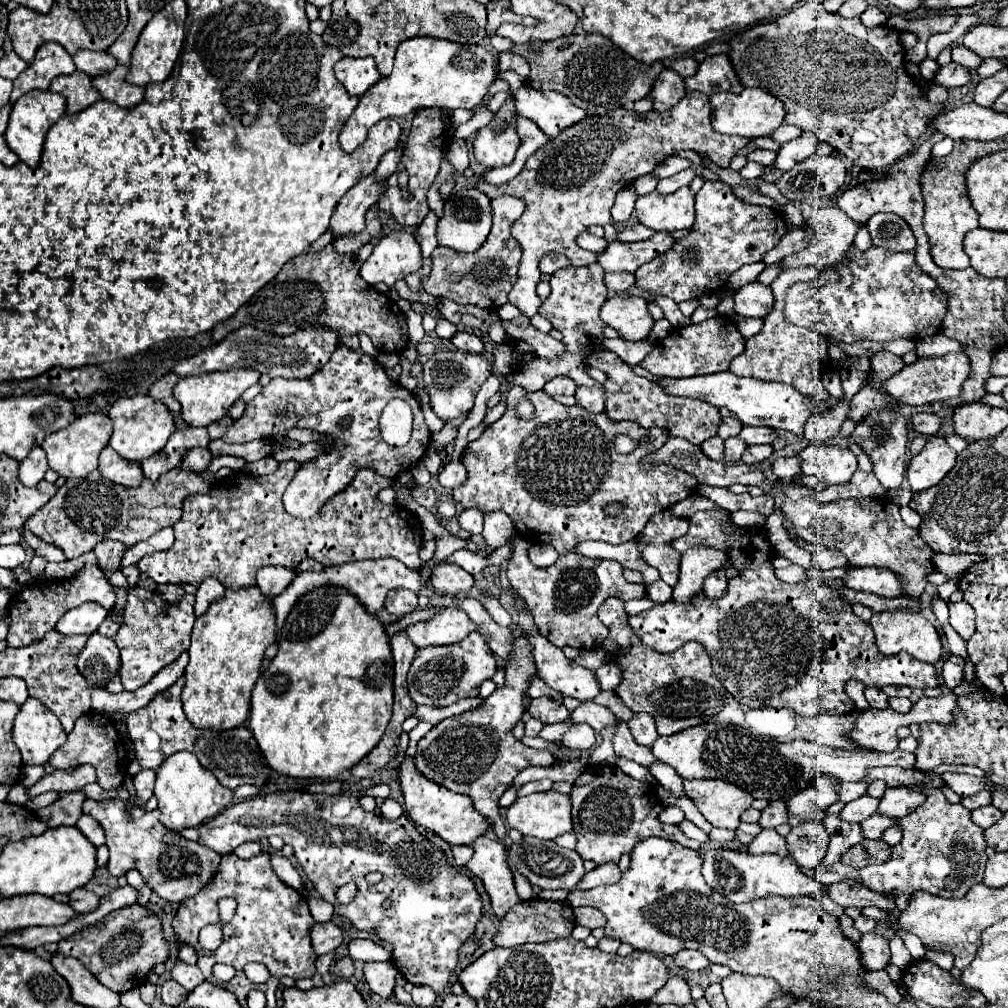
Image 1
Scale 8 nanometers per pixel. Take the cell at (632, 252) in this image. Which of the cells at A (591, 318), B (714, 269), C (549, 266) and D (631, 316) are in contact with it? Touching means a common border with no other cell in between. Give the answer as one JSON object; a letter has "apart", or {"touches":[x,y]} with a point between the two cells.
{"A":{"touches":[601,266]},"B":{"touches":[657,256]},"C":"apart","D":"apart"}

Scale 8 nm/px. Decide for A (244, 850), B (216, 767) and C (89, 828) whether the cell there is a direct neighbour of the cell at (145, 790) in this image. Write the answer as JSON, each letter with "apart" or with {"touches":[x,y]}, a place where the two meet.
{"A":"apart","B":{"touches":[148,768]},"C":"apart"}

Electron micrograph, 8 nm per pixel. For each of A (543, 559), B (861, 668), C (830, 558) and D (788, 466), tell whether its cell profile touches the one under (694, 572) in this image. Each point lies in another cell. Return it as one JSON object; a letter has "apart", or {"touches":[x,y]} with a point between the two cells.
{"A":"apart","B":{"touches":[710,547]},"C":"apart","D":"apart"}

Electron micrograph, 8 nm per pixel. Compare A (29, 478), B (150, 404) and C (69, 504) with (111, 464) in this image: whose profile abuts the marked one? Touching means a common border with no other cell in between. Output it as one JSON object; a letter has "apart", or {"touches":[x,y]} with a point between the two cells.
{"A":"apart","B":{"touches":[122,456]},"C":{"touches":[116,482]}}

